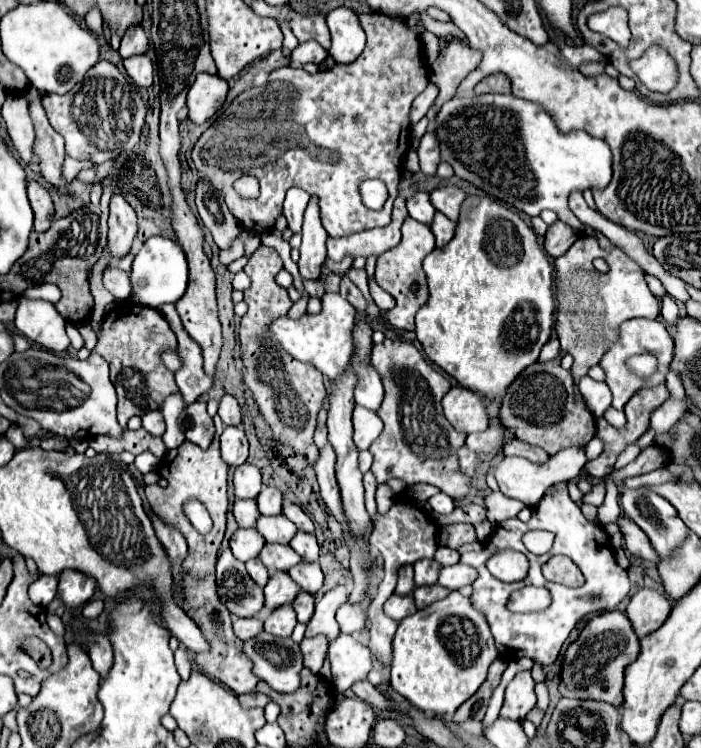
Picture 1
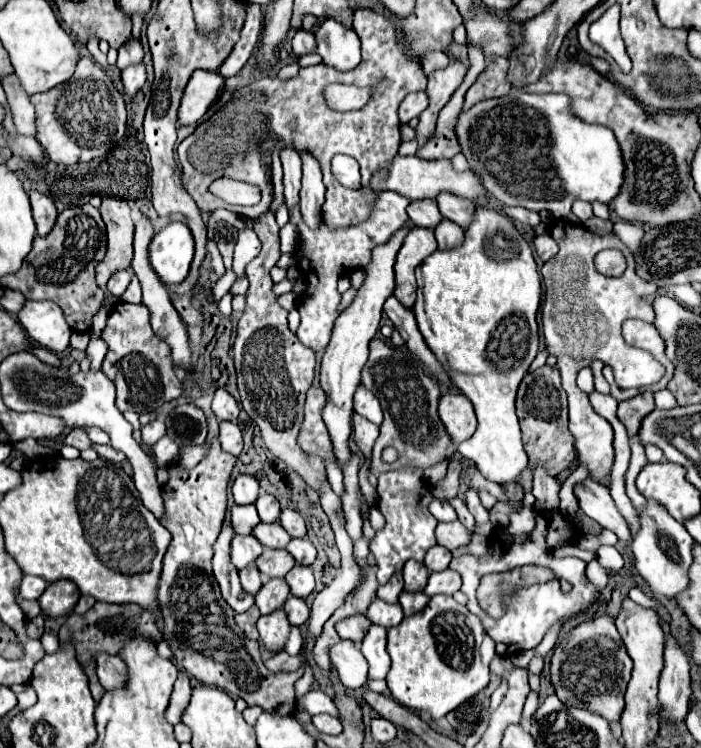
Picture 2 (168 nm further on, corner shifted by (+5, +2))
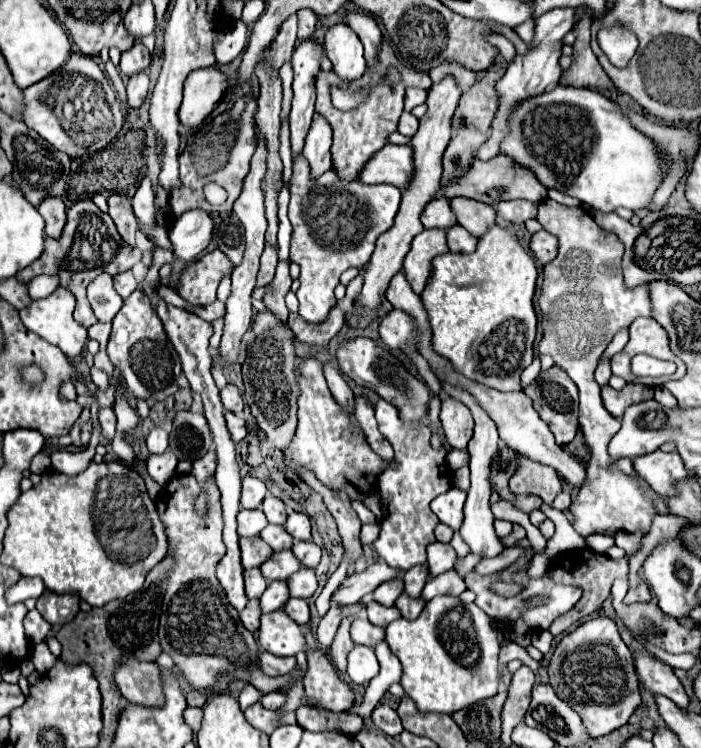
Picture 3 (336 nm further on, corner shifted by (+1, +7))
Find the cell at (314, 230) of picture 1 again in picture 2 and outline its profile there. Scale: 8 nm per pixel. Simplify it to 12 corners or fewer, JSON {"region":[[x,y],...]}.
{"region":[[303,153],[303,223],[317,229],[325,185],[319,163]]}

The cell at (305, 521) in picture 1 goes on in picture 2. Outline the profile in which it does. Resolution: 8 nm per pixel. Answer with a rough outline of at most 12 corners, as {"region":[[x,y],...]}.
{"region":[[281,509],[279,521],[291,537],[305,537],[305,521],[293,509]]}

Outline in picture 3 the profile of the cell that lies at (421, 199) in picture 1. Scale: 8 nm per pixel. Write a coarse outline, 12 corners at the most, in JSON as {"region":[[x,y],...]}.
{"region":[[431,200],[423,210],[425,228],[447,228],[457,224],[449,200]]}

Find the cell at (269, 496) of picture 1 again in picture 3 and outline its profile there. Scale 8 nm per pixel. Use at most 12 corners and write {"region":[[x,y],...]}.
{"region":[[267,494],[261,508],[271,524],[285,524],[285,504]]}

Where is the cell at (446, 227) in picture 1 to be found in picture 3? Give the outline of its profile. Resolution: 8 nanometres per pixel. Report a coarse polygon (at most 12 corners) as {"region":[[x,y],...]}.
{"region":[[463,226],[447,230],[449,250],[453,254],[471,254],[477,238]]}

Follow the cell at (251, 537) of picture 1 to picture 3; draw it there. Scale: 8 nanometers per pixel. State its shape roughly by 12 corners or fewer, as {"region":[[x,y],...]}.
{"region":[[259,536],[241,538],[241,564],[259,568],[271,554]]}

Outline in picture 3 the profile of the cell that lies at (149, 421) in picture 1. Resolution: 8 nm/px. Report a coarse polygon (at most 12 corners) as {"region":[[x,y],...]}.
{"region":[[163,428],[147,436],[149,454],[163,454],[169,448],[169,434]]}

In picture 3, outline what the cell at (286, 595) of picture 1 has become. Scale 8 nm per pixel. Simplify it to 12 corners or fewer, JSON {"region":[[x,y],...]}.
{"region":[[285,582],[267,584],[261,596],[261,610],[281,610],[289,600]]}

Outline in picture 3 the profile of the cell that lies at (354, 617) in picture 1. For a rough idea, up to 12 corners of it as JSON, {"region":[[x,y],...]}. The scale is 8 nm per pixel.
{"region":[[365,616],[351,624],[355,644],[373,648],[385,640],[385,630]]}

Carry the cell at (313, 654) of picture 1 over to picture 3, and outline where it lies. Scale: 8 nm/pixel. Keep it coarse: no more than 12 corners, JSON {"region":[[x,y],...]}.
{"region":[[269,652],[259,656],[261,672],[283,676],[295,670],[295,658],[277,658]]}

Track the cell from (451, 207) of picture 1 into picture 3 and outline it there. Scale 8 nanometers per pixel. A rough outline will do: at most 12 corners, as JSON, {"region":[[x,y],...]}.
{"region":[[451,198],[457,222],[475,238],[495,226],[495,208]]}

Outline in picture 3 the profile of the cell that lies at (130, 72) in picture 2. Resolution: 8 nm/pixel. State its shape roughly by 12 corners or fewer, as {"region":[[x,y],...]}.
{"region":[[147,72],[131,76],[127,98],[131,108],[139,108],[149,92]]}

